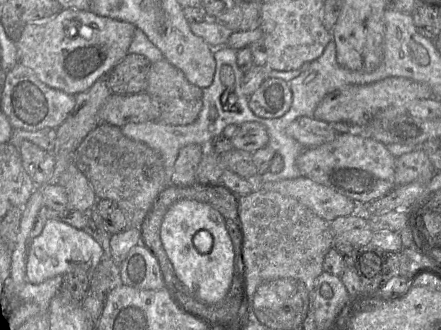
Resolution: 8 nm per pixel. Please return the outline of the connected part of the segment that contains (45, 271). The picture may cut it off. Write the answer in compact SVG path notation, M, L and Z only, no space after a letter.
M46 220L42 232L29 244L25 281L39 284L49 278L63 276L73 271L84 271L90 276L99 264L102 255L101 245L82 229L76 229L56 220Z

